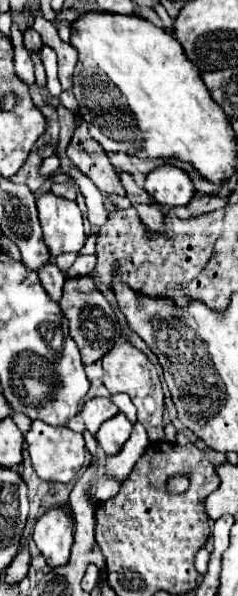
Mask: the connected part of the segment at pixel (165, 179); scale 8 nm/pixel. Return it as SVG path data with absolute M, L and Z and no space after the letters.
M163 165L151 171L145 181L145 191L153 197L153 201L157 201L163 213L173 207L187 205L195 195L189 175L173 165Z

